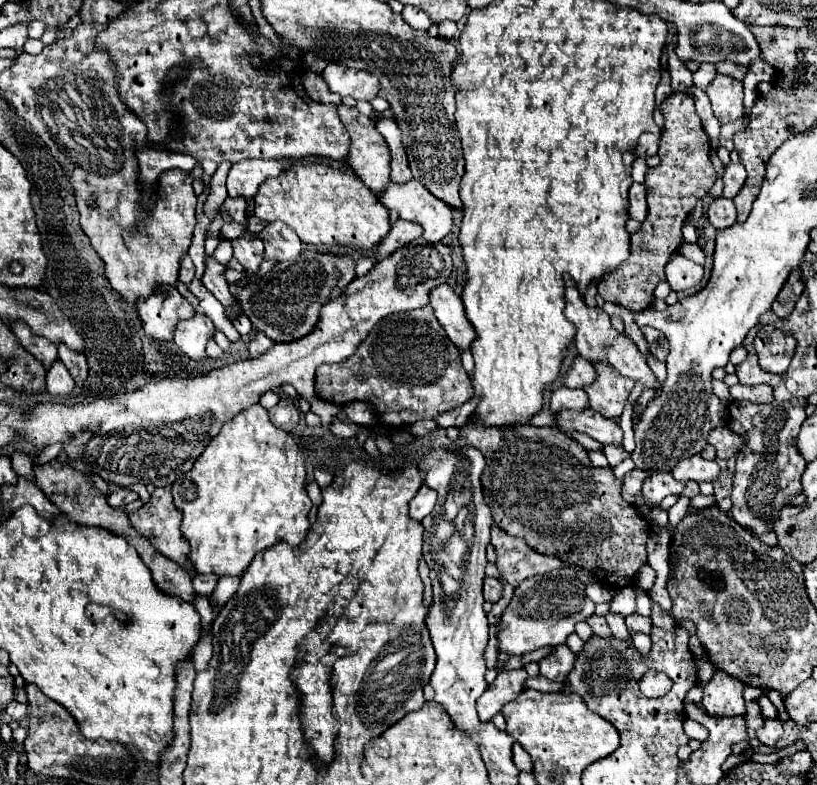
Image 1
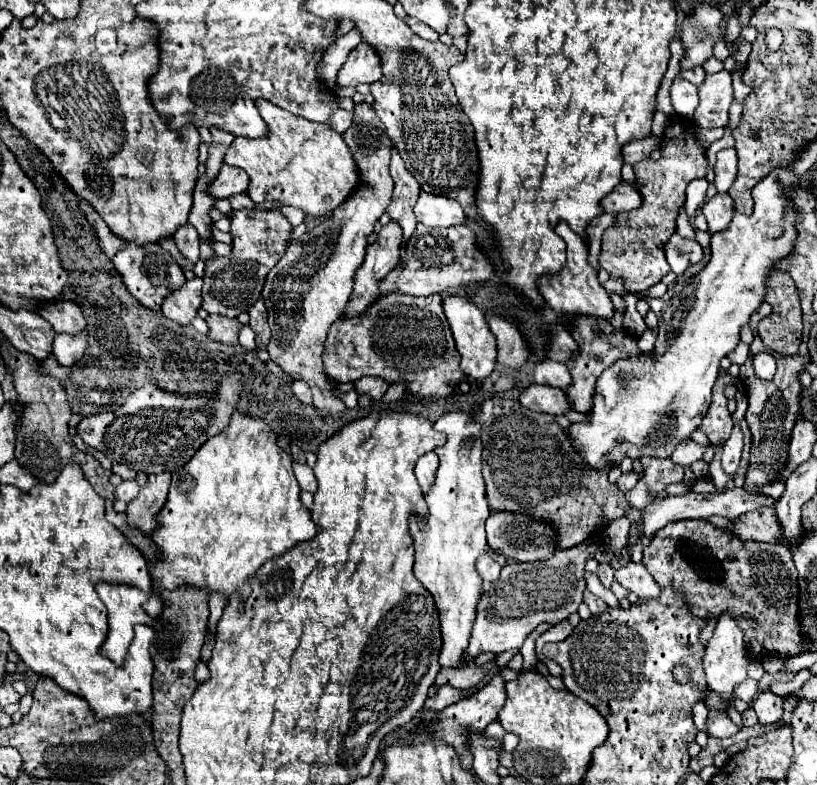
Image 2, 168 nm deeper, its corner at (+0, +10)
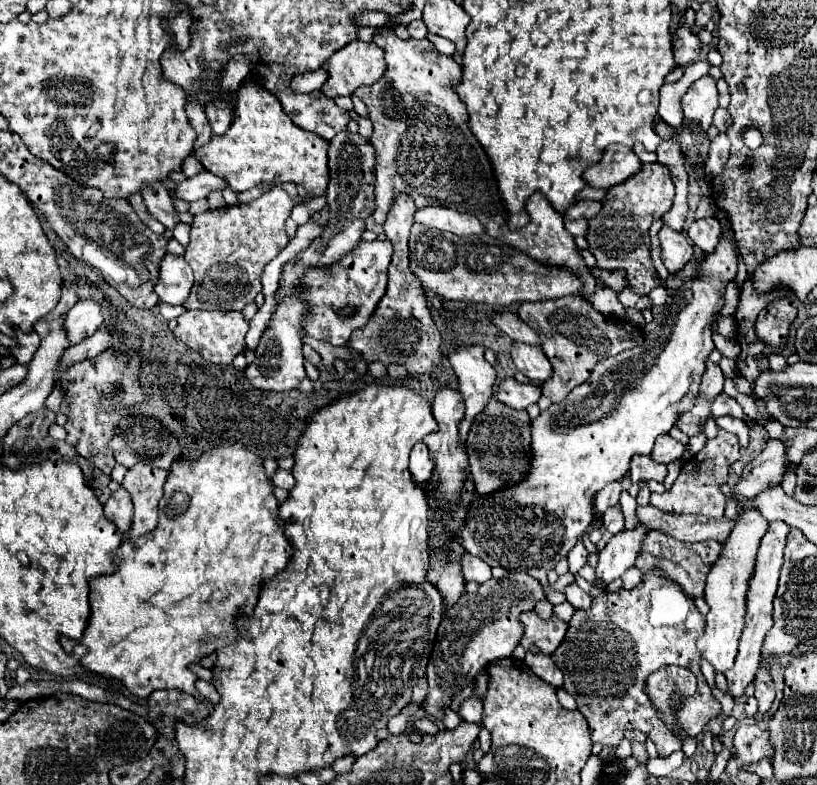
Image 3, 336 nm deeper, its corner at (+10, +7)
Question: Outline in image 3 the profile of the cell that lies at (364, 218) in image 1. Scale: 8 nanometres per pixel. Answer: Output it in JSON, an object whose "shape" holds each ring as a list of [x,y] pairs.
{"shape":[[[247,76],[239,86],[237,104],[233,110],[233,122],[225,134],[213,134],[205,146],[193,150],[195,158],[205,170],[221,176],[231,188],[243,192],[251,186],[283,182],[303,184],[309,194],[321,196],[327,188],[327,142],[319,140],[313,132],[301,130],[283,112],[281,102],[271,92]]]}

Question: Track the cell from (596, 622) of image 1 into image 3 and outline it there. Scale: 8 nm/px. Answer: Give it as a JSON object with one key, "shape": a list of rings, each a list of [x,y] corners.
{"shape":[[[571,582],[565,588],[565,596],[567,596],[567,602],[571,602],[575,608],[589,608],[589,604],[591,604],[591,596],[587,592],[583,592],[575,582]]]}

